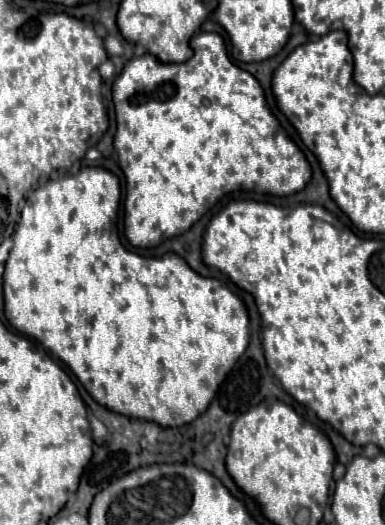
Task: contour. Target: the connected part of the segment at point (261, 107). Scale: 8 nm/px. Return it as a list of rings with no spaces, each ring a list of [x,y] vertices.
[[[201,32],[191,40],[191,46],[195,50],[195,56],[183,64],[165,64],[159,62],[153,54],[143,54],[137,58],[131,58],[123,72],[117,76],[113,82],[113,102],[115,102],[115,112],[117,112],[117,134],[115,134],[115,150],[119,154],[119,166],[125,172],[127,180],[127,194],[125,194],[125,236],[133,246],[139,248],[155,248],[163,240],[173,238],[189,230],[209,208],[213,208],[225,194],[235,192],[235,190],[255,190],[263,194],[273,194],[273,196],[287,196],[293,192],[299,192],[305,188],[305,184],[311,180],[311,166],[307,162],[307,156],[303,150],[287,136],[285,128],[279,124],[271,108],[267,106],[265,92],[259,84],[259,80],[249,74],[247,70],[235,66],[227,54],[227,46],[223,36],[215,32]]]

